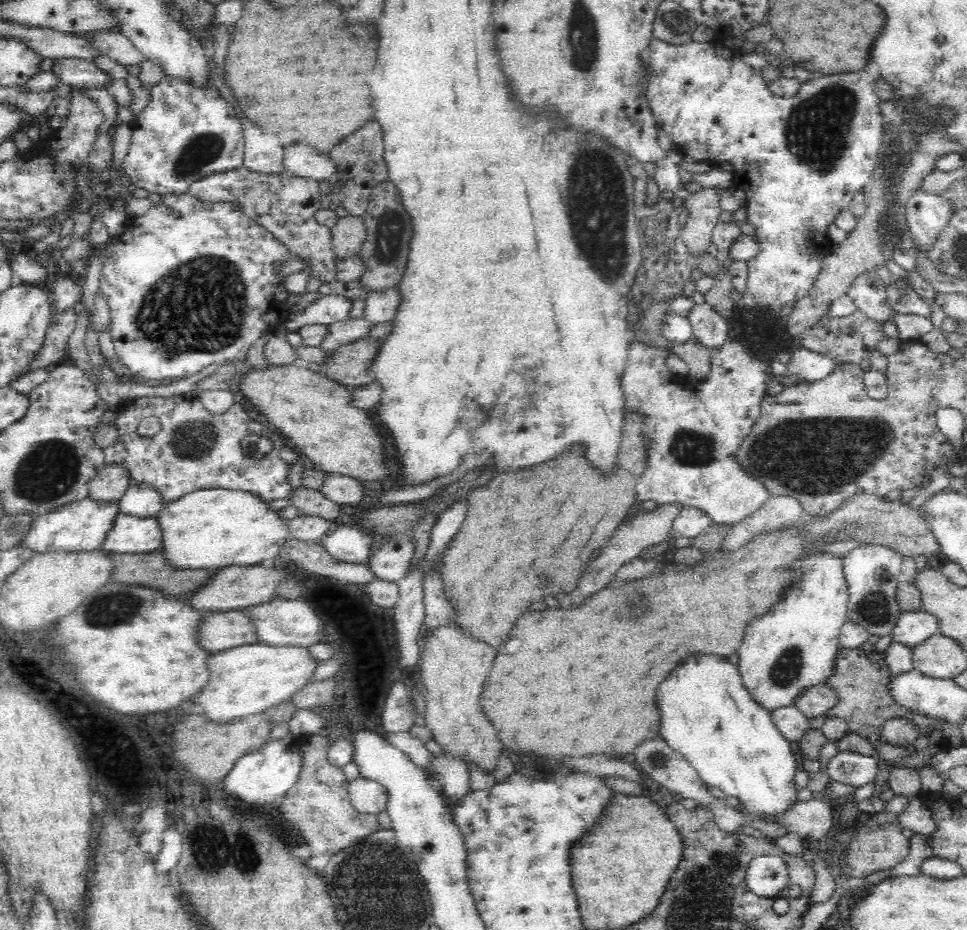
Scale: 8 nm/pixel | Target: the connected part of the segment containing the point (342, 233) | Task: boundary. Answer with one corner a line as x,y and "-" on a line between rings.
362,216
340,217
331,228
332,248
338,259
358,255
367,230

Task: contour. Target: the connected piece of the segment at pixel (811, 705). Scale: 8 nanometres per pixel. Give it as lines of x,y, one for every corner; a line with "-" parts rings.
815,684
807,688
795,705
808,719
826,716
827,712
838,702
837,692
827,684

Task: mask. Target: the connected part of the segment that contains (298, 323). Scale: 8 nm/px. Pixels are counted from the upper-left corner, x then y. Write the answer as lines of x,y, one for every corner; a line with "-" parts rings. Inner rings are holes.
322,295
302,312
291,312
283,325
288,331
298,332
308,324
334,324
348,318
353,300
342,295

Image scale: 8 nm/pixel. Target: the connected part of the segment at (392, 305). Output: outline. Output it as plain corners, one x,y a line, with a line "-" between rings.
392,286
392,288
384,288
380,292
375,290
366,291
364,299
363,317
376,325
393,320
402,297
400,289
397,286

